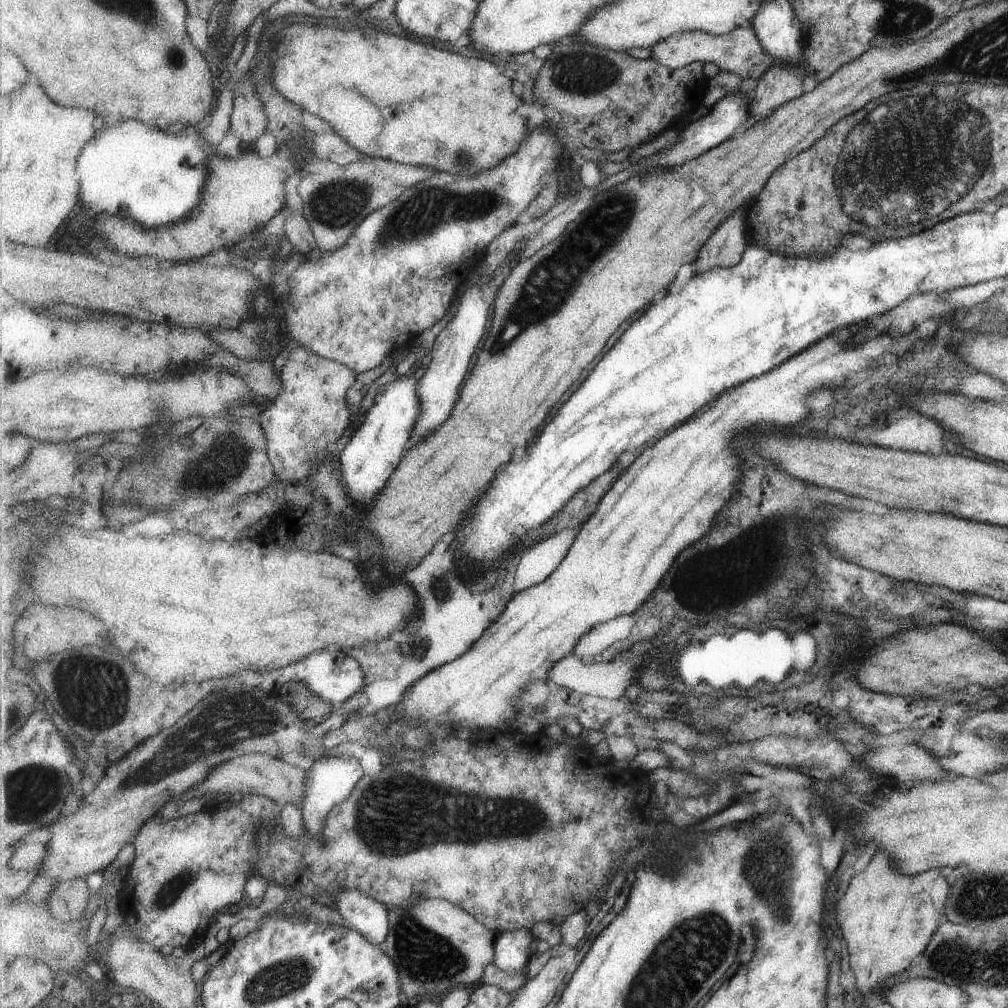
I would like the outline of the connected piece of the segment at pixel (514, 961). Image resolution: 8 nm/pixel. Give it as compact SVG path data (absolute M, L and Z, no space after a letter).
M526 928L498 934L495 938L494 963L504 971L519 973L533 957L531 944L535 941L534 933Z

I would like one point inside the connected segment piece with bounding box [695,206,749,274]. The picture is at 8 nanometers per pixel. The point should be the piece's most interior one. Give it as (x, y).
(727, 246)

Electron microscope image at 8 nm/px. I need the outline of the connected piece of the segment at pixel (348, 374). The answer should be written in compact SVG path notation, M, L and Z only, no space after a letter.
M299 345L293 348L279 377L282 391L269 407L257 415L267 438L267 456L273 464L278 484L285 480L305 483L323 464L332 444L351 422L348 392L356 382L356 372L337 361L323 358Z

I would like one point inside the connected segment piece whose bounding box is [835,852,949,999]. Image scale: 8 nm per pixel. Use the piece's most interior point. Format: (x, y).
(886, 920)

